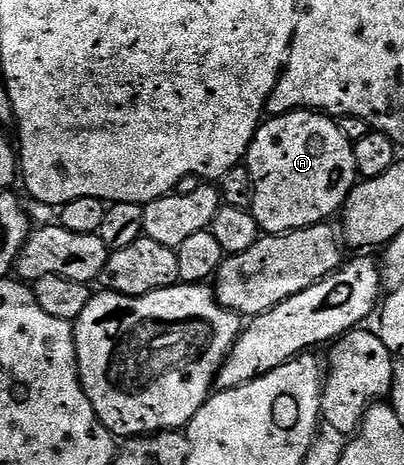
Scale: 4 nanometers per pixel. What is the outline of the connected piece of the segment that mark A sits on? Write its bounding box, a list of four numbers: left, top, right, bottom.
[246,110,358,235]

